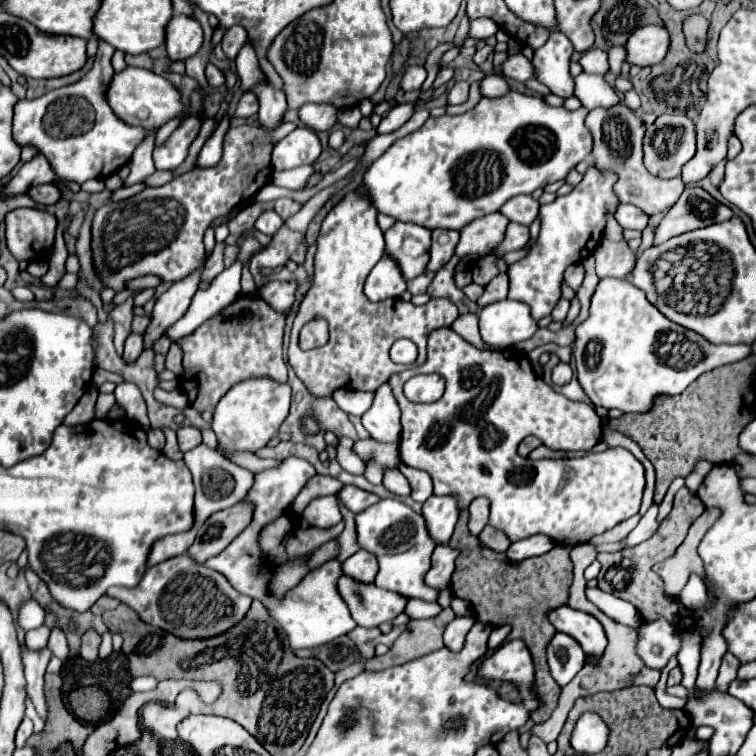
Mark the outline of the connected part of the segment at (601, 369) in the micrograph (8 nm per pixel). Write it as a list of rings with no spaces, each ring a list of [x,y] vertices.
[[[618,278],[600,280],[592,296],[590,316],[576,328],[574,342],[578,380],[592,404],[606,410],[618,408],[622,412],[636,414],[652,410],[656,396],[676,396],[684,392],[702,372],[724,366],[726,362],[742,360],[750,356],[750,352],[752,346],[748,344],[714,346],[700,334],[674,324],[646,300],[640,288],[634,288],[628,280]]]

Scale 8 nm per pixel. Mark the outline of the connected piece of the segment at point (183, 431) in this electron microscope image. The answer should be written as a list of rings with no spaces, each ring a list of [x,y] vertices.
[[[180,426],[178,428],[178,444],[182,452],[188,452],[196,448],[202,442],[202,432],[194,426]]]

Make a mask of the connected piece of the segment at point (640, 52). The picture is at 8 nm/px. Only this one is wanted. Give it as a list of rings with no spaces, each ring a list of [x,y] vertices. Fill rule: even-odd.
[[[664,26],[638,28],[626,42],[626,62],[630,66],[646,68],[660,64],[668,52],[670,36]]]

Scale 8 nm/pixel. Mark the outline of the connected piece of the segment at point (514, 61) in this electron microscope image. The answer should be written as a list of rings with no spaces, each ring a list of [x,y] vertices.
[[[520,52],[508,56],[504,60],[504,64],[500,66],[500,72],[502,72],[502,76],[514,78],[518,82],[526,82],[528,78],[534,78],[534,68],[530,66],[530,60],[526,56],[522,56]]]

